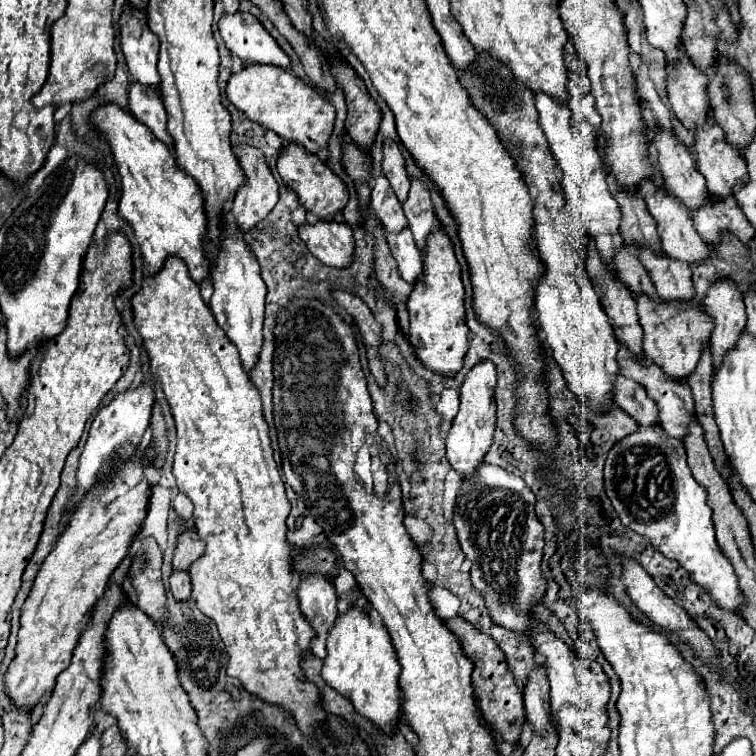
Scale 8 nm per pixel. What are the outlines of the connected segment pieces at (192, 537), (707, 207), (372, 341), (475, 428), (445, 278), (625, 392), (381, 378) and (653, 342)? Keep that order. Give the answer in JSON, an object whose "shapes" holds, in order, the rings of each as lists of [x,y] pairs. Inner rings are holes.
{"shapes":[[[[183,530],[177,536],[177,544],[175,544],[175,552],[173,552],[173,568],[181,568],[187,570],[191,566],[191,562],[195,562],[205,550],[205,544],[199,540],[197,532],[191,530]]],[[[729,194],[727,198],[707,198],[701,208],[695,208],[689,212],[699,236],[709,242],[717,244],[719,234],[727,228],[733,232],[743,244],[747,244],[755,236],[755,228],[745,220],[745,214],[741,212],[735,194]]],[[[333,290],[331,296],[339,306],[343,306],[353,316],[353,320],[357,322],[357,326],[361,330],[363,340],[369,346],[377,346],[381,342],[381,328],[379,328],[379,322],[375,320],[375,316],[371,314],[371,310],[367,308],[367,304],[359,296],[353,296],[345,290]]],[[[483,360],[475,364],[467,378],[461,384],[461,406],[457,416],[451,422],[451,428],[447,432],[447,460],[455,470],[459,470],[463,476],[473,476],[475,466],[483,462],[485,452],[489,450],[493,442],[495,432],[495,382],[497,382],[497,370],[495,364],[489,360]]],[[[439,224],[427,240],[423,256],[423,288],[413,288],[407,298],[409,310],[409,340],[417,358],[431,370],[453,376],[463,366],[467,352],[467,322],[465,322],[465,286],[461,280],[461,266],[455,256],[455,246],[443,226]]],[[[617,376],[617,380],[613,380],[613,402],[619,408],[625,408],[625,412],[631,414],[637,424],[651,426],[659,422],[657,406],[647,396],[645,388],[633,380],[627,380],[625,376]]],[[[368,354],[369,368],[379,384],[385,384],[385,372],[378,354]]],[[[645,292],[637,296],[637,314],[643,326],[643,352],[671,378],[685,380],[697,366],[703,342],[709,340],[713,318],[695,300],[653,300]]]]}

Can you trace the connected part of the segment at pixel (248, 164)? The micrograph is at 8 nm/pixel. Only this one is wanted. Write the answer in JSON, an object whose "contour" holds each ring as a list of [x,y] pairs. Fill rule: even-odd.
{"contour":[[[235,146],[233,148],[241,168],[245,170],[247,174],[247,182],[237,190],[235,194],[235,200],[233,200],[233,206],[231,206],[231,212],[233,212],[233,218],[237,222],[237,226],[241,228],[241,232],[249,232],[251,228],[255,228],[261,220],[267,218],[267,214],[275,208],[277,200],[279,200],[279,186],[277,186],[277,180],[273,178],[267,162],[265,162],[265,156],[261,150],[253,148],[253,146]]]}

